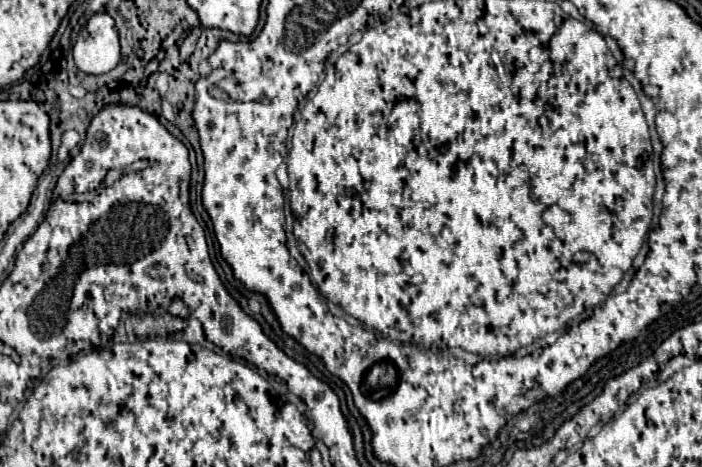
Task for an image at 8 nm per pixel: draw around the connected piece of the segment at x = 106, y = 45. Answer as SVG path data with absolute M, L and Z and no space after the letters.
M93 14L87 20L83 34L79 34L73 46L73 58L81 72L95 76L105 74L119 64L119 36L109 14Z

